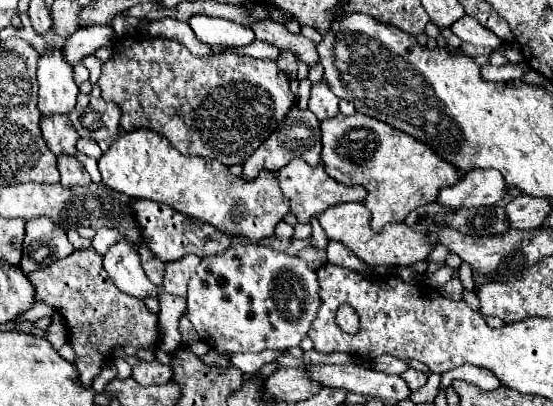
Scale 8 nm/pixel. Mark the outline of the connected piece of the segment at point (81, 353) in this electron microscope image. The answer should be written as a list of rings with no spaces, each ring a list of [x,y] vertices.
[[[93,248],[75,250],[71,256],[57,260],[49,268],[27,274],[37,288],[35,300],[43,300],[45,304],[57,308],[65,318],[71,346],[77,354],[75,366],[83,386],[91,386],[93,378],[101,372],[101,364],[85,364],[85,344],[93,346],[103,356],[109,356],[115,346],[143,348],[159,344],[157,314],[151,312],[143,300],[119,292],[103,270],[101,260],[103,258]]]

